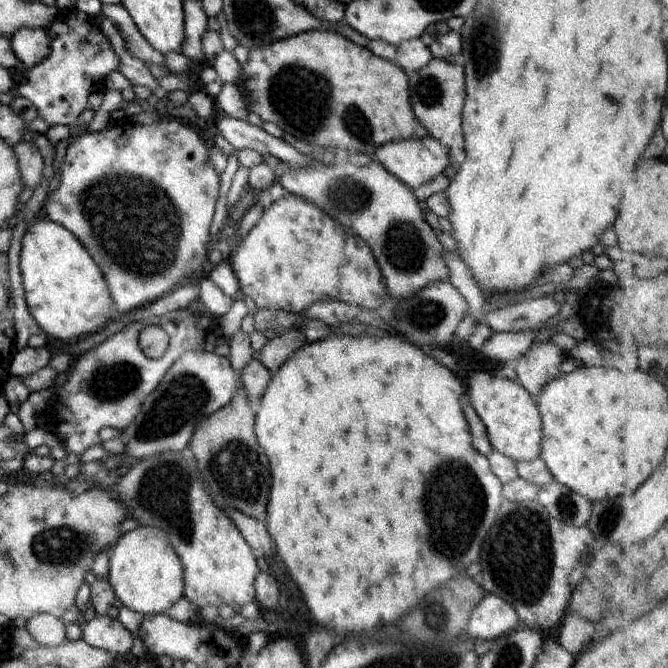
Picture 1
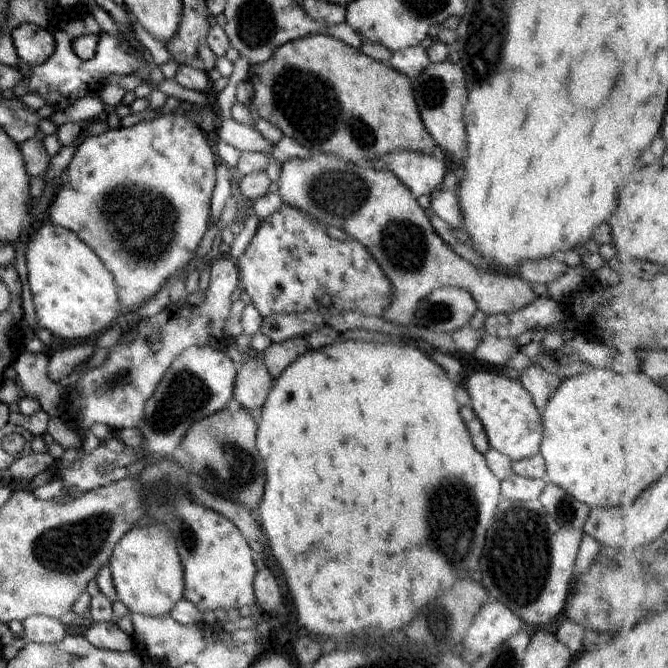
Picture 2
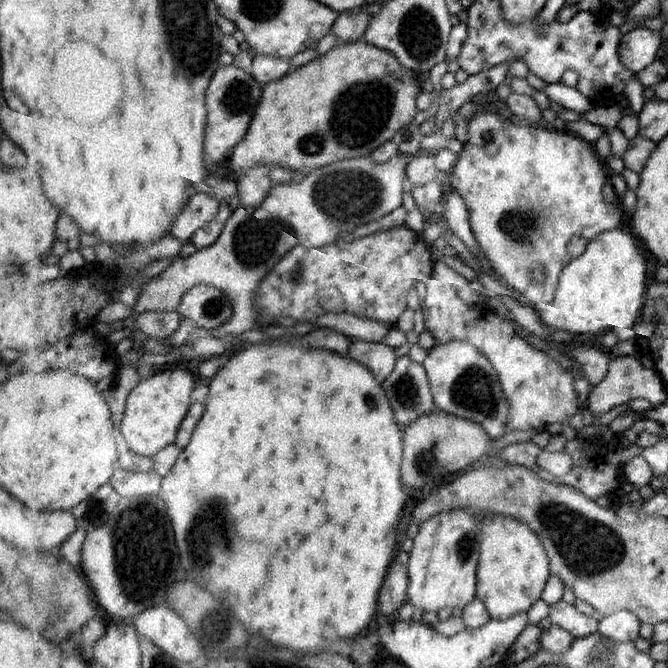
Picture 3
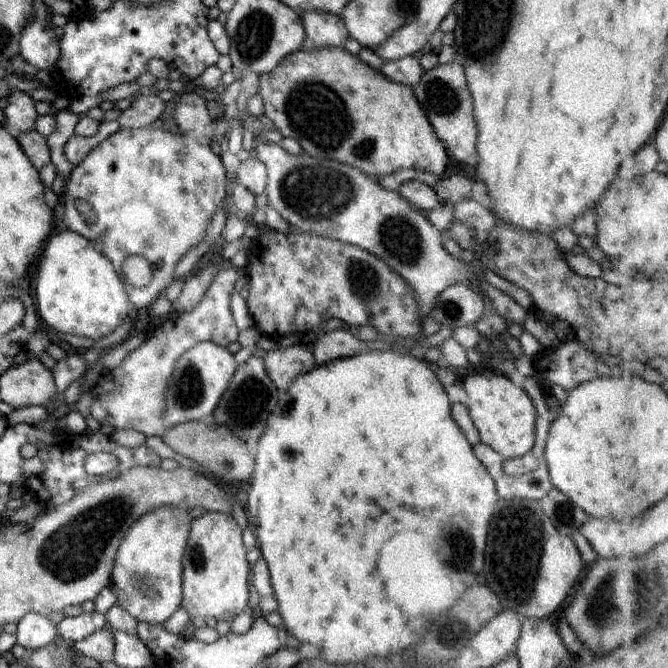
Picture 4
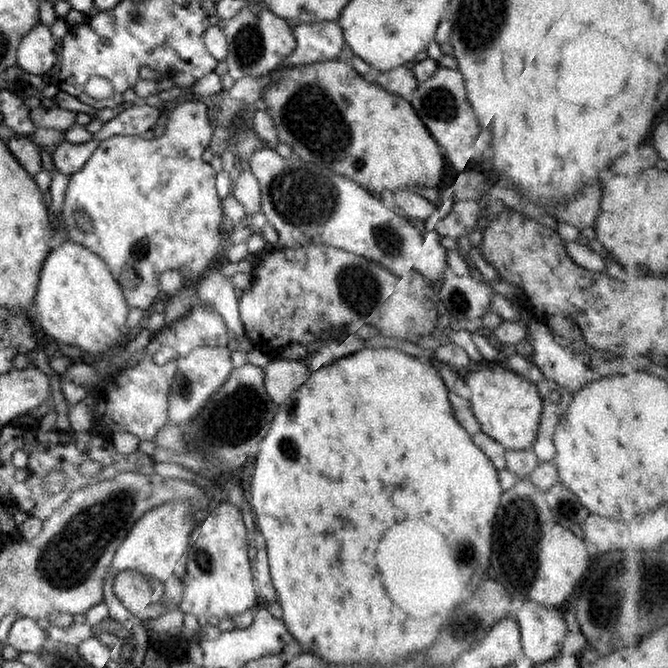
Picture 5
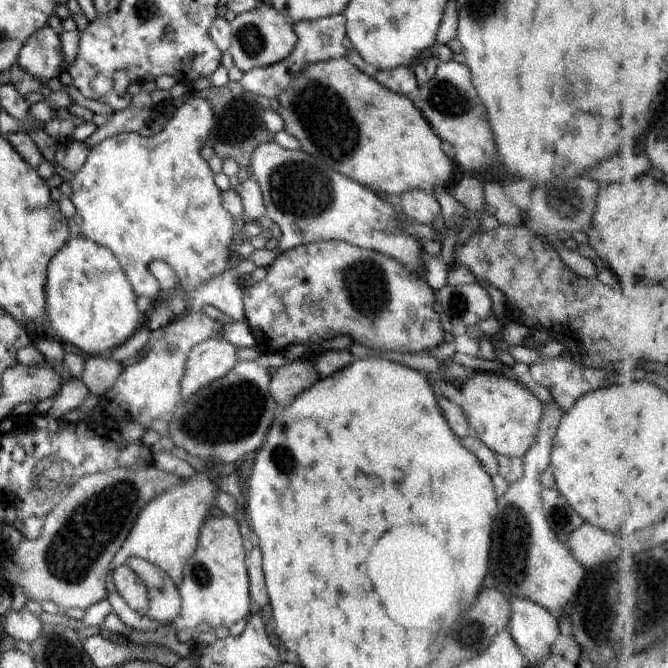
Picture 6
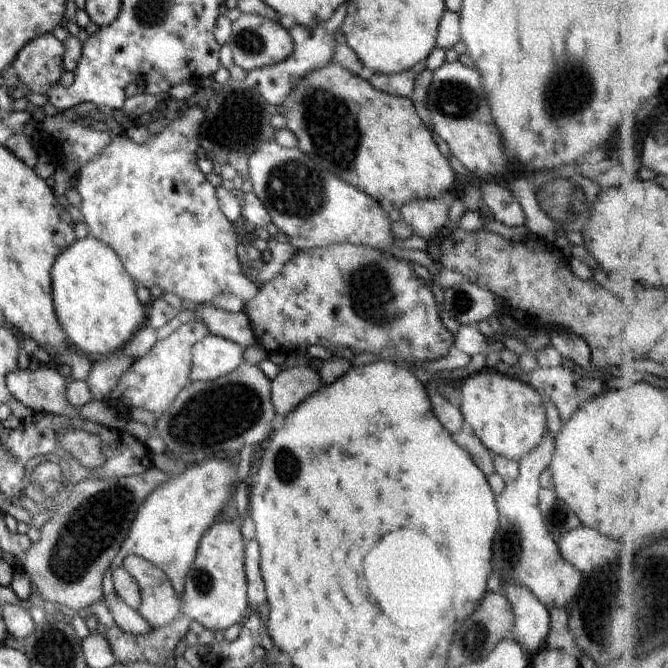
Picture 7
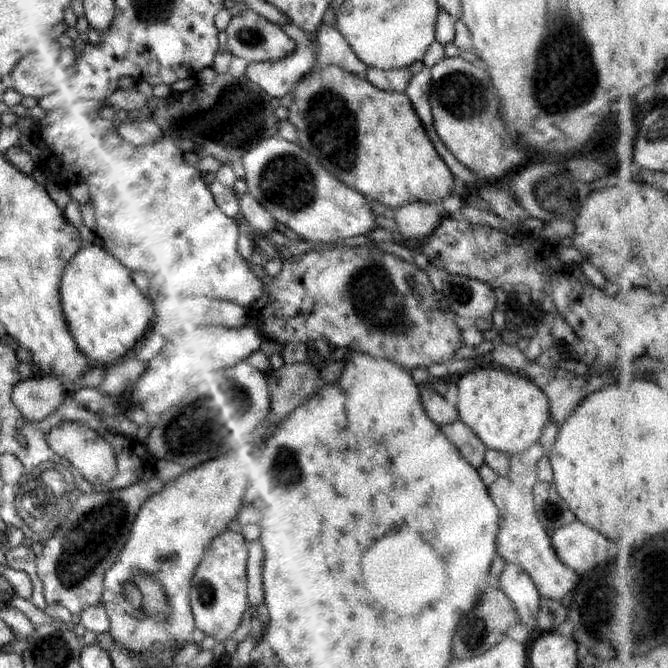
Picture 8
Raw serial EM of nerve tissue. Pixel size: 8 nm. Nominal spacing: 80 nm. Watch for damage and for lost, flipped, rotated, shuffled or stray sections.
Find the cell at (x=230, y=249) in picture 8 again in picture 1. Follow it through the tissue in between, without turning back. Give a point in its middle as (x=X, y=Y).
(x=141, y=198)

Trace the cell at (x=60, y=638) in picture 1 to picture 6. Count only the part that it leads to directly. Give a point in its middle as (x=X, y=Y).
(x=21, y=624)

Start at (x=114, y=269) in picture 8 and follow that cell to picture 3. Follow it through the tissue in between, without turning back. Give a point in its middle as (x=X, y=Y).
(x=598, y=296)

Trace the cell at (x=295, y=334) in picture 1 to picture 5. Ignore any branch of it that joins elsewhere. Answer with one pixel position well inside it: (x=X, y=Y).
(x=282, y=378)

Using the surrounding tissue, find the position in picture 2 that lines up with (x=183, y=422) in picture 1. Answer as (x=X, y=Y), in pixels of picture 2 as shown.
(x=183, y=422)

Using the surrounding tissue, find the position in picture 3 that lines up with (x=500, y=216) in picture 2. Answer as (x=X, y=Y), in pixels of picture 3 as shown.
(x=159, y=213)

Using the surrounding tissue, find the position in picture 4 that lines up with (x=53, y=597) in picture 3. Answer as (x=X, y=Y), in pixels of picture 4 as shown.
(x=606, y=600)

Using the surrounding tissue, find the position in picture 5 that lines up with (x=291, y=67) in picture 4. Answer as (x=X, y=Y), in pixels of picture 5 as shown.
(x=287, y=73)

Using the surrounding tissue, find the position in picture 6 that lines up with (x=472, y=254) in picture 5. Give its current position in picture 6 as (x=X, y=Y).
(x=468, y=260)

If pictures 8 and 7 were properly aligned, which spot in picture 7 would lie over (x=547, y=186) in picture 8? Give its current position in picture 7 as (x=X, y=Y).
(x=550, y=192)

